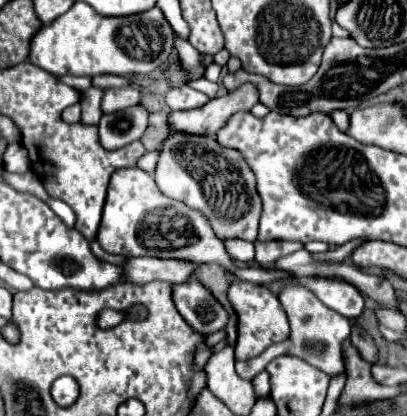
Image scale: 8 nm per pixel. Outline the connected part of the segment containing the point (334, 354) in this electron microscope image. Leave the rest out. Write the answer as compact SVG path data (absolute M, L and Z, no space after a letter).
M285 284L279 292L279 302L283 304L285 312L287 312L287 318L289 318L289 326L291 326L291 334L287 340L279 342L279 344L273 344L269 350L265 350L263 354L251 358L251 360L245 360L245 362L237 362L235 368L237 368L237 374L245 380L251 380L253 376L257 376L259 372L265 370L265 366L277 358L277 356L283 356L283 354L293 354L293 356L299 356L303 360L307 360L311 366L317 366L319 370L327 372L329 376L337 376L339 372L345 370L343 366L343 356L341 356L341 342L351 334L351 324L345 316L333 312L331 308L327 308L325 304L321 304L321 300L305 286L301 284Z

